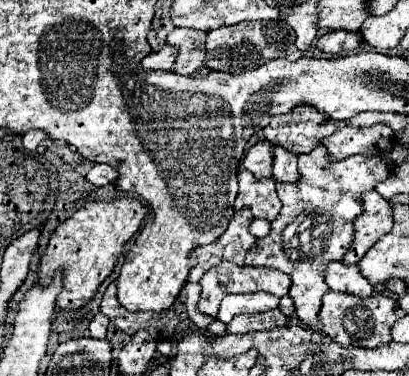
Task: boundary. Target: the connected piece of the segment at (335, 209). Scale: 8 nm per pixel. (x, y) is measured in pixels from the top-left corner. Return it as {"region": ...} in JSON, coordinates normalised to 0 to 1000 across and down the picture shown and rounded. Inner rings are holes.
{"region":[[[775,386],[760,407],[731,412],[731,481],[726,487],[711,487],[711,492],[677,487],[677,519],[692,540],[687,566],[663,593],[663,620],[623,641],[623,652],[599,684],[599,705],[648,705],[648,710],[667,710],[711,731],[707,785],[721,801],[721,838],[770,880],[780,880],[785,870],[775,854],[785,795],[804,774],[790,742],[795,710],[809,694],[834,694],[848,673],[848,657],[858,657],[858,641],[868,636],[863,588],[883,566],[883,513],[917,503],[917,492],[946,471],[951,471],[951,444],[932,412],[917,412],[917,418],[868,412],[839,428],[809,428],[809,418],[800,418],[800,396],[790,396],[790,386]]]}

